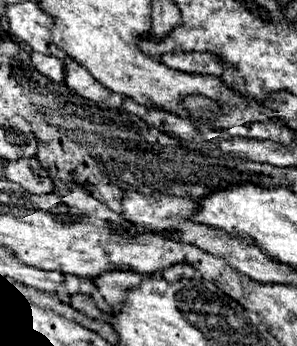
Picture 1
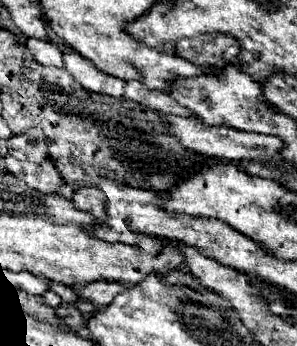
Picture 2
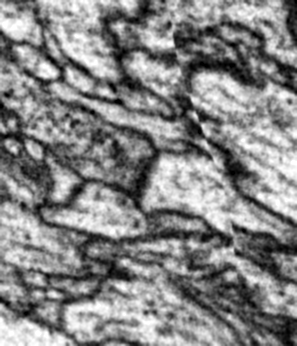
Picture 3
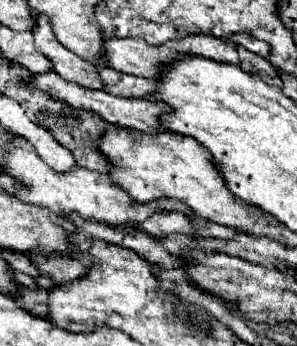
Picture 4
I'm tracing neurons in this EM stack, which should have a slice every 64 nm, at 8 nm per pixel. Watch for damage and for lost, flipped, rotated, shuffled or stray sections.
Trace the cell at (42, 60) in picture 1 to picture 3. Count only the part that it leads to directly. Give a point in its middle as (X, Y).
(26, 56)

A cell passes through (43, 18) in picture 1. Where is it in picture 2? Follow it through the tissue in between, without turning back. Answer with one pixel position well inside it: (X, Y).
(25, 8)

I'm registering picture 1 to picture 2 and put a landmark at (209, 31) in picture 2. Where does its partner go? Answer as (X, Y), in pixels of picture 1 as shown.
(204, 43)

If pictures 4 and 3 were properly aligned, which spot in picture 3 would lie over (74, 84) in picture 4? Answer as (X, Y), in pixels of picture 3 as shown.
(76, 92)

